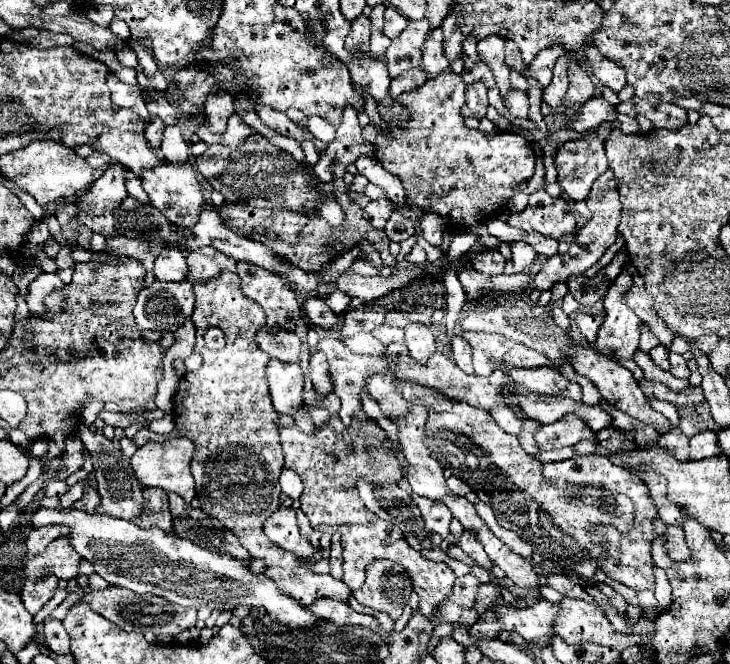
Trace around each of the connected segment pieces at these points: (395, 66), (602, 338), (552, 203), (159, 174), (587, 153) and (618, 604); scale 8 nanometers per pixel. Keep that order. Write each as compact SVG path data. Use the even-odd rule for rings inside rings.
M409 20L407 28L391 42L385 52L389 66L389 76L397 78L407 68L421 66L421 48L429 34L429 24L425 20Z
M623 270L615 282L609 286L603 304L605 304L605 322L599 328L597 342L593 348L609 358L633 358L639 346L641 320L631 312L623 300L627 290L633 286L633 276L629 270Z
M549 196L549 200L547 200L547 204L549 204L549 212L547 212L547 206L541 206L541 202L537 204L537 198L535 198L535 202L531 200L531 206L527 206L525 212L517 214L517 216L515 216L513 220L509 220L509 222L511 222L515 228L527 230L527 232L539 232L539 234L543 234L543 236L547 236L547 238L561 238L561 236L565 236L565 234L573 234L573 230L575 230L575 216L573 216L573 212L571 212L571 206L569 206L569 204L561 204L559 198L551 198L551 196Z
M165 160L165 164L155 166L151 170L143 170L143 190L149 196L151 206L159 208L165 216L171 216L173 222L179 222L179 228L193 228L197 224L197 216L201 214L203 206L203 190L197 180L197 174L193 166L187 164L171 164Z
M603 122L599 124L591 134L579 136L563 144L555 156L555 164L559 166L559 184L563 190L573 198L573 200L585 200L591 184L605 172L607 168L607 158L605 158L605 138L611 132L611 124Z
M597 584L597 588L599 588L603 594L607 594L607 596L609 596L611 604L617 608L617 612L619 612L619 614L625 614L627 602L625 602L625 598L623 598L621 594L617 594L617 592L615 592L611 586L607 586L607 584Z

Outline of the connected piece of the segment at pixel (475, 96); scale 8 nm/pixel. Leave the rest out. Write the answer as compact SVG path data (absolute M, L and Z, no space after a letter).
M473 82L467 86L465 90L465 104L461 108L461 114L465 118L473 116L473 118L483 118L485 112L487 112L487 88L481 84L481 82Z

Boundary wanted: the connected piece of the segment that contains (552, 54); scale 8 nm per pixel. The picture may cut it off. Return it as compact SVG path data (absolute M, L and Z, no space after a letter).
M553 44L549 48L541 50L541 54L531 62L531 66L523 74L525 76L533 76L543 86L547 86L551 82L551 78L553 78L553 66L555 66L557 58L563 56L563 54L567 54L567 50L561 44Z

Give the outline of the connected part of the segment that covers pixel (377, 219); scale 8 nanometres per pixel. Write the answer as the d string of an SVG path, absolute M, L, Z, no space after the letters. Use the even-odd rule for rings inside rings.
M379 198L379 200L373 200L369 202L369 206L365 208L365 220L377 228L377 230L383 230L389 216L393 214L393 202L387 200L387 198Z

